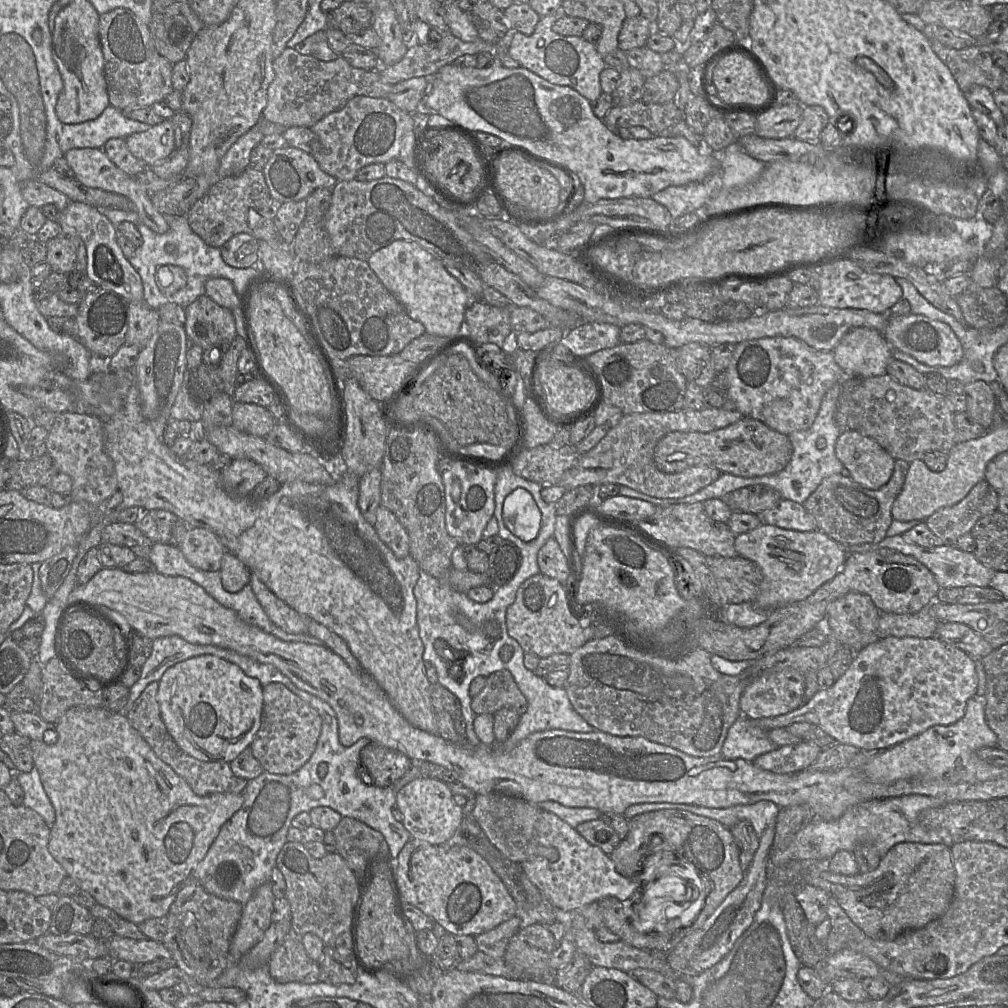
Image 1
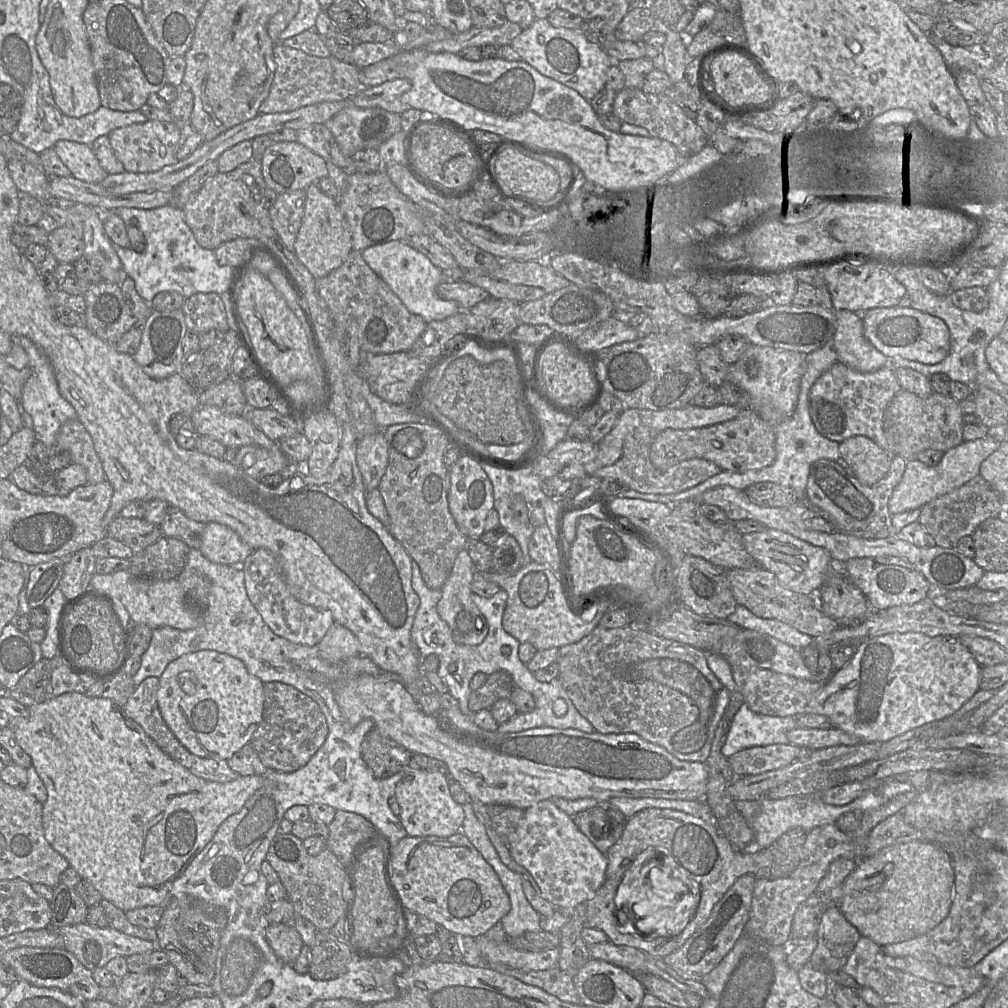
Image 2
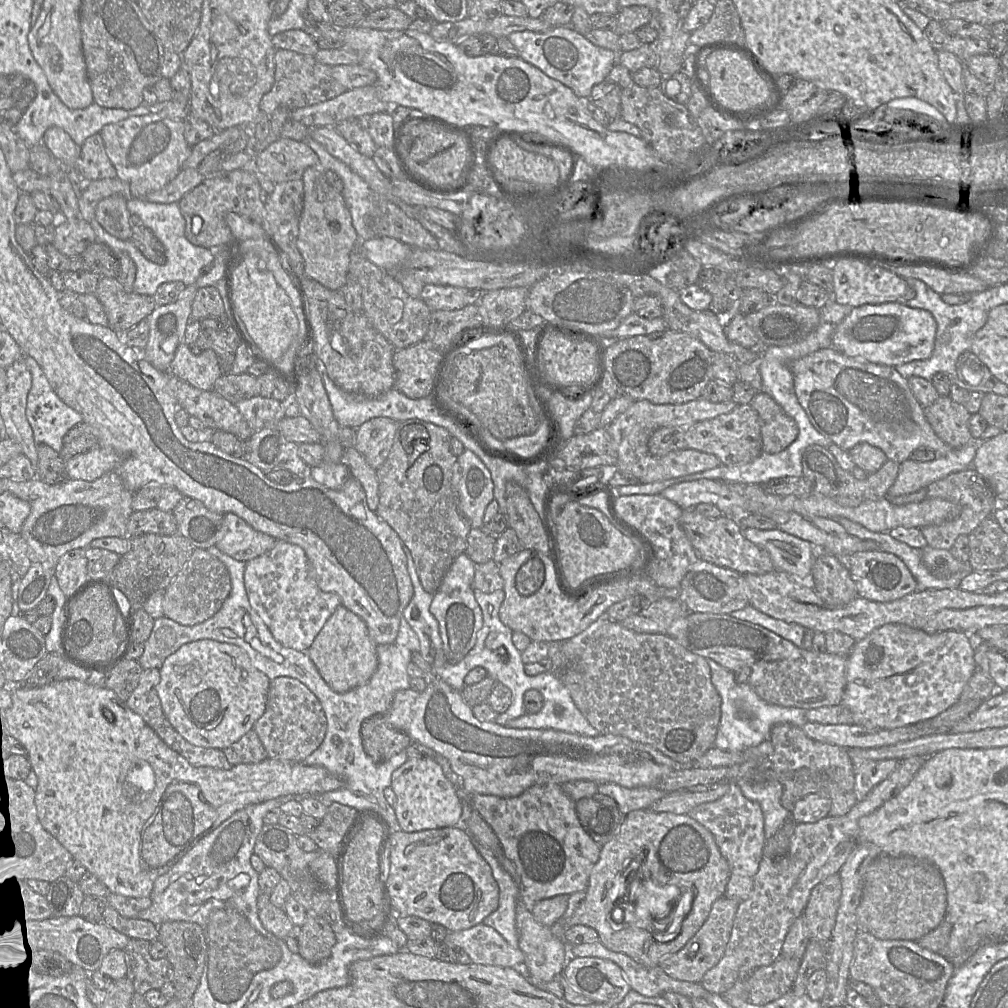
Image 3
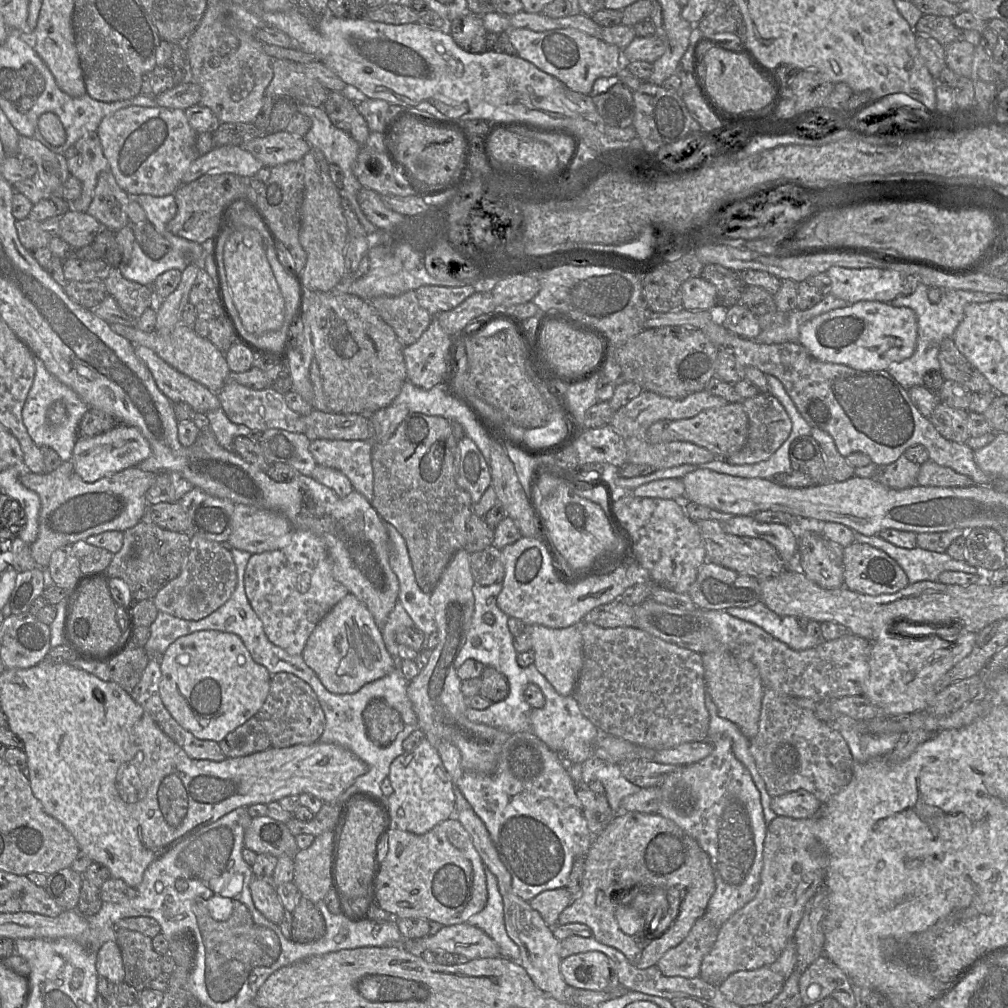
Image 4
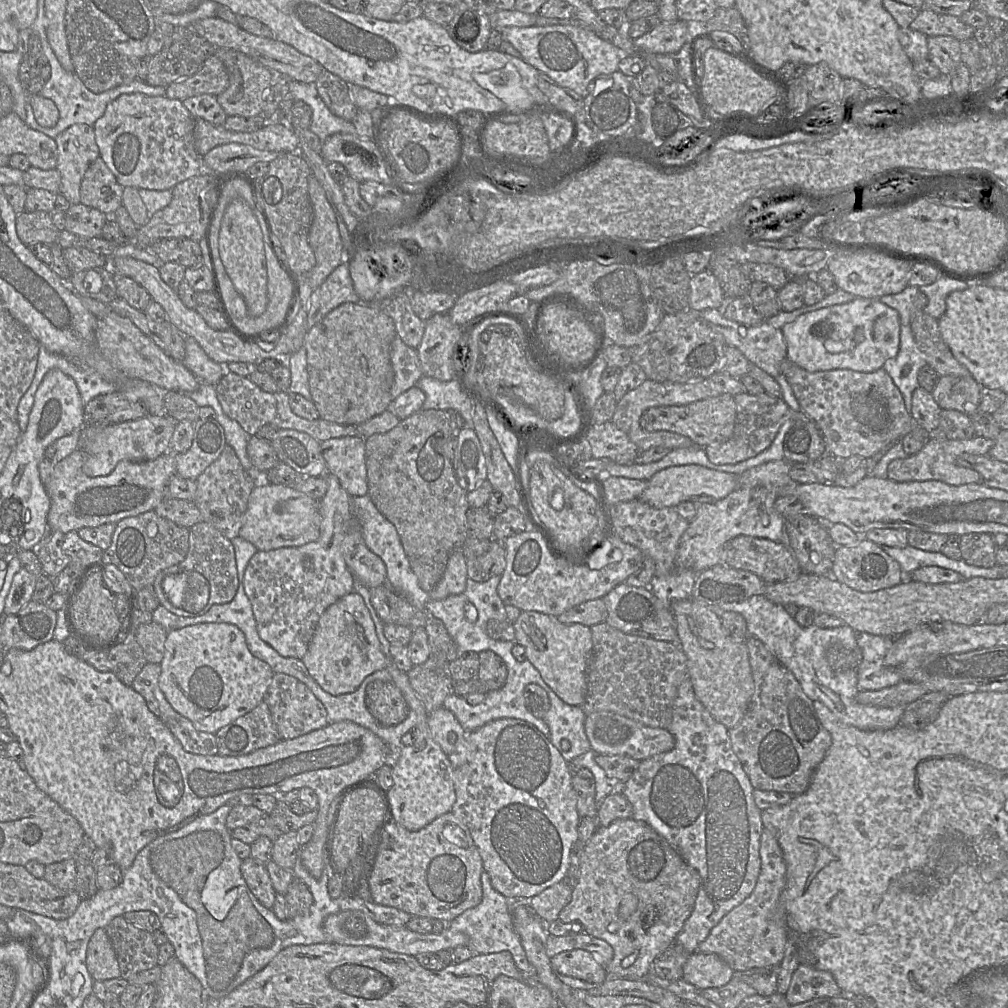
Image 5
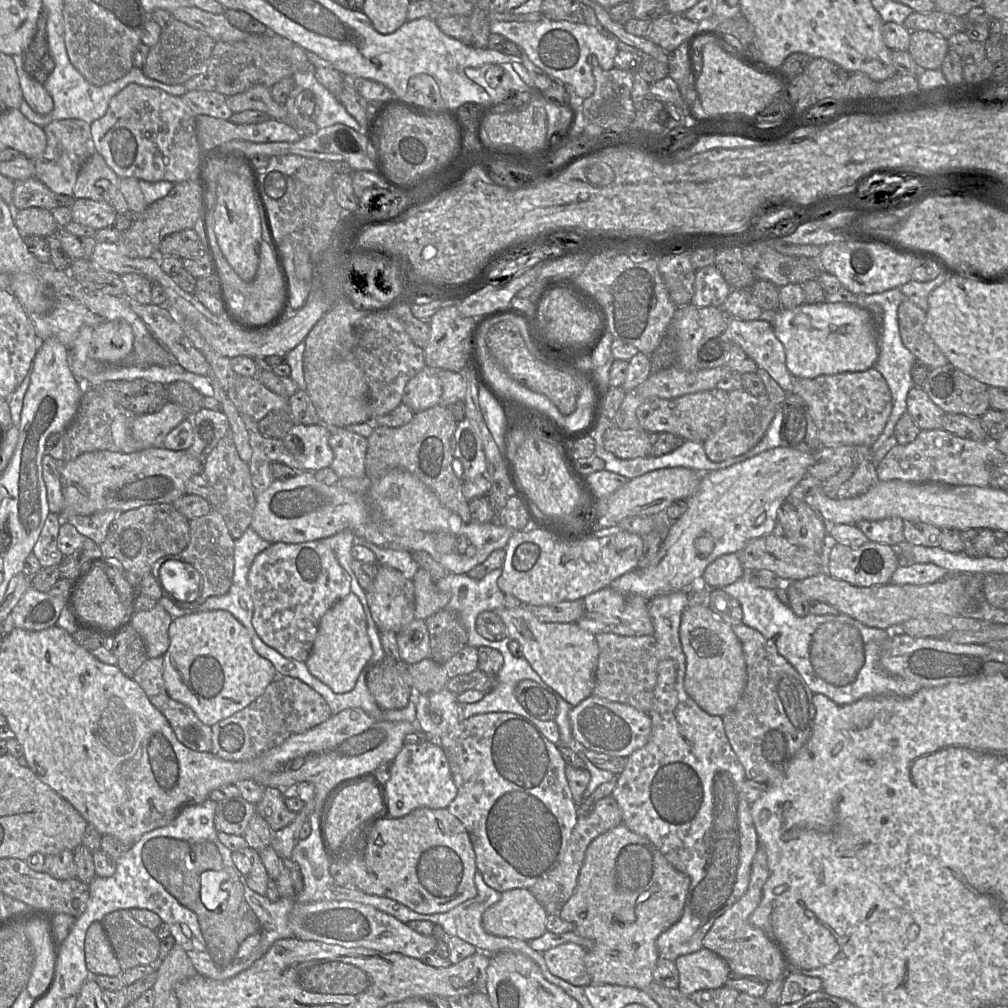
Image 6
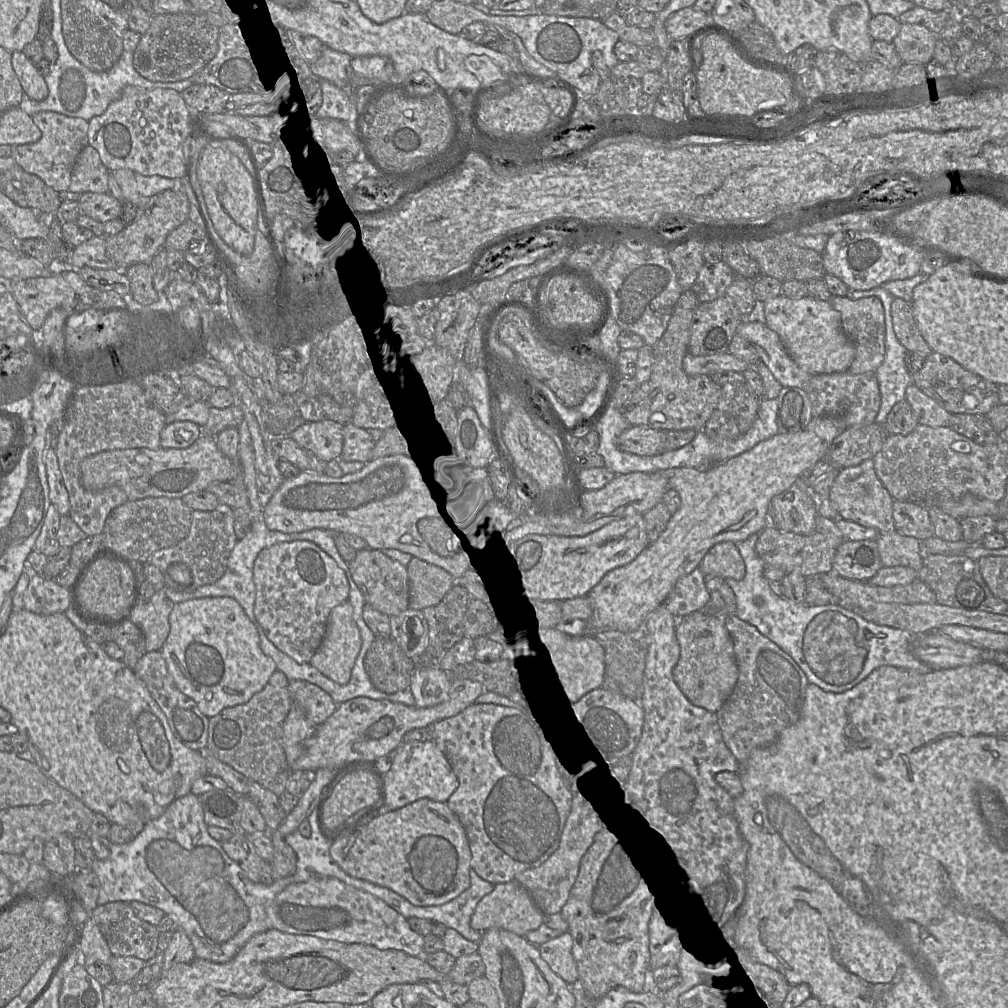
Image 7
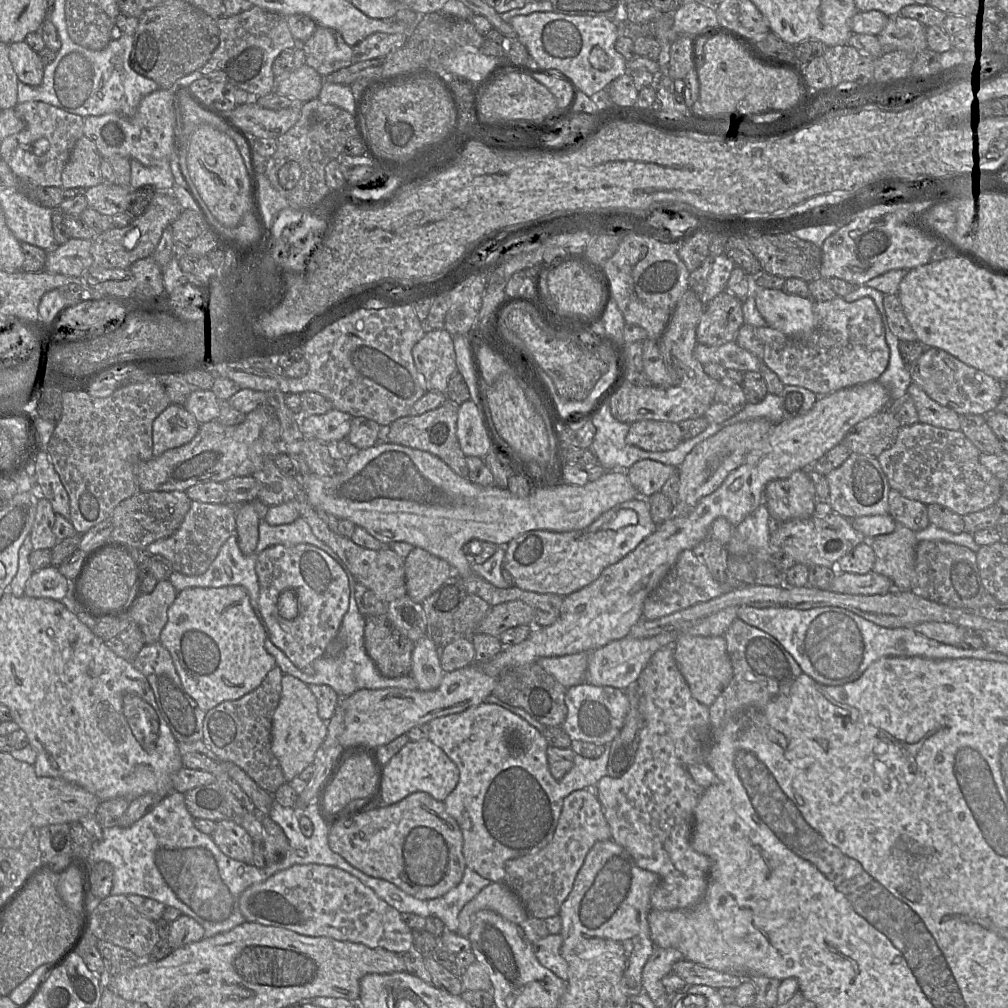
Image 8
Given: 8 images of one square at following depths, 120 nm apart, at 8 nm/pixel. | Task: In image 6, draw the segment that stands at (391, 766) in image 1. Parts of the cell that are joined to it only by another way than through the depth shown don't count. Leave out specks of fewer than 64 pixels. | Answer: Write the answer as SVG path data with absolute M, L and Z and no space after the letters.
M385 657L377 662L368 670L366 684L381 709L403 709L414 695L408 666L402 660Z

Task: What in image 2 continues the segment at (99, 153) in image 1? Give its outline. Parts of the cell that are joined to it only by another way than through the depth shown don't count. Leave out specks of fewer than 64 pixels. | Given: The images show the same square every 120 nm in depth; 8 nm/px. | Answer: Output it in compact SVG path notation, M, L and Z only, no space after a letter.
M59 140L52 148L68 168L71 176L80 181L100 184L108 175L87 144Z

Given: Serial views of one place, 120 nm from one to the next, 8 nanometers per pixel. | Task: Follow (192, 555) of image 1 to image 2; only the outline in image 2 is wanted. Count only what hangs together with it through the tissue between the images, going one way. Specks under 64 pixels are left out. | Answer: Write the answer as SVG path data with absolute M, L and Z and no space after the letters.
M217 522L205 525L199 550L213 563L239 566L254 551L234 530Z

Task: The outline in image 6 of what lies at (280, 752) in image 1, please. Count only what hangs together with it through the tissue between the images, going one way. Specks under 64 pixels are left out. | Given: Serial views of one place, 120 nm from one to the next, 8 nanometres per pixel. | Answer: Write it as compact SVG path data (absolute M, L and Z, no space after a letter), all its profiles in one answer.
M276 677L285 725L290 734L302 734L332 715L323 697L297 678Z

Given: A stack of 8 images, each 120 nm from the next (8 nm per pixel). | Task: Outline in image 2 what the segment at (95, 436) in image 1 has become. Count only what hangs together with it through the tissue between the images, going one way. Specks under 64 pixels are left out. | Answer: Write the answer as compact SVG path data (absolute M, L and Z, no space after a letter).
M78 418L62 424L56 436L56 444L70 453L72 463L80 464L86 469L89 484L106 480L92 437Z

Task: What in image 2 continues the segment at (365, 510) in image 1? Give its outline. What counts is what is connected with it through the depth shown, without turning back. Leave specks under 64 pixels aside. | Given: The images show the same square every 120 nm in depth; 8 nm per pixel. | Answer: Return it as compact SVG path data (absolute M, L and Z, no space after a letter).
M379 429L359 440L356 460L366 492L379 487L388 465L388 458L388 445L384 429Z

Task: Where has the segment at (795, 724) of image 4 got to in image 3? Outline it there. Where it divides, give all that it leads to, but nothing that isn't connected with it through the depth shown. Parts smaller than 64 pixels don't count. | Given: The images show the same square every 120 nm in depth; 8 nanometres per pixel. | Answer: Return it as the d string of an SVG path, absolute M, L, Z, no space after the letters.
M789 723L775 725L771 730L769 741L773 746L769 762L776 772L794 772L800 769L812 772L812 777L806 782L787 781L783 784L781 804L787 810L791 811L804 796L817 792L825 792L830 797L832 804L828 815L833 817L846 815L857 803L854 766L847 748L813 740L800 727Z

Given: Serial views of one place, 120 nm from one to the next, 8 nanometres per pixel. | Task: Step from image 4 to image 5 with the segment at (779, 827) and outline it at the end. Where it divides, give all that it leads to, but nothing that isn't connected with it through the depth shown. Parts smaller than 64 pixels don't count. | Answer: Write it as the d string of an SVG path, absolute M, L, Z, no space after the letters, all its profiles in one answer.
M763 828L759 854L761 870L754 890L711 929L707 938L695 951L717 954L735 973L780 965L789 939L789 930L783 920L783 906L780 900L786 886L786 863L774 831L768 828Z

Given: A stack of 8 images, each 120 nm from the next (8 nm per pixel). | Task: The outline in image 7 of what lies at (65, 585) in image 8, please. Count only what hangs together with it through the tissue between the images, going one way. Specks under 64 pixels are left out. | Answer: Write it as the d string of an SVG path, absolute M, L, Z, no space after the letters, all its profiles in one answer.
M36 574L24 592L23 604L26 610L36 614L65 613L70 607L69 588L60 586L54 579Z

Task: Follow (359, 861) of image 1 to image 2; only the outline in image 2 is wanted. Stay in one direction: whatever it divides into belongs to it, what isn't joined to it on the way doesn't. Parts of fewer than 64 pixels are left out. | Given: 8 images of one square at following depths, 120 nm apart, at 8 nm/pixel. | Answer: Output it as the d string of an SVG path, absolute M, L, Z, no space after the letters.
M337 810L328 825L329 837L326 848L331 850L348 871L352 869L359 853L381 837L373 824L363 816L344 810Z

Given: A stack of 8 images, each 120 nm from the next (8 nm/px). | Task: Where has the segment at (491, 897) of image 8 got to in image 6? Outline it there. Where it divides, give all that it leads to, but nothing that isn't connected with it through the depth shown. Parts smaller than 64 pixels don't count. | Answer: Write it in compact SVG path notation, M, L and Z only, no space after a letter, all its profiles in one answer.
M516 888L501 894L500 900L482 915L486 932L531 941L546 932L547 912L529 889Z

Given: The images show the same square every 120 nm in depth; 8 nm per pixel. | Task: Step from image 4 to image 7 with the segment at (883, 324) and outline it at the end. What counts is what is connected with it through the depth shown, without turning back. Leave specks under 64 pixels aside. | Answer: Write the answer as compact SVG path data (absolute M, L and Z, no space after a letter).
M783 295L765 304L766 325L775 331L789 356L810 375L846 372L855 357L855 347L845 334L840 313L830 302L809 295L791 299Z

